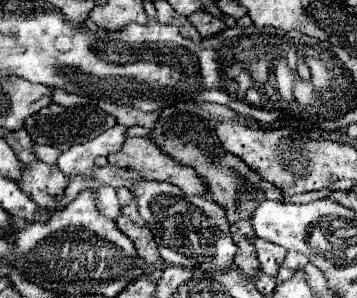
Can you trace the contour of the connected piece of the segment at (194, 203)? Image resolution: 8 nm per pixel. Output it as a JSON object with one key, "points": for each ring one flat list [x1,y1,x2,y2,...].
{"points":[[121,177,121,185,129,187,137,199,139,215,149,225,165,263,205,271,227,269,233,263,235,245,231,241,229,223,225,221,225,211,215,201,209,201,205,195,187,195,171,183,137,181,131,185,131,179,133,177]]}

